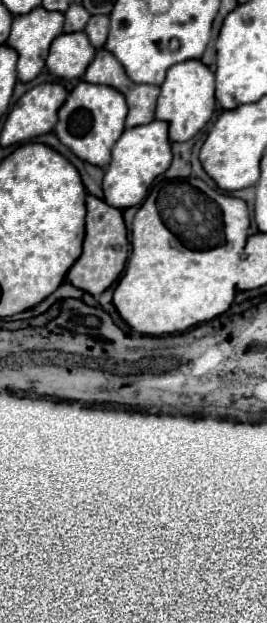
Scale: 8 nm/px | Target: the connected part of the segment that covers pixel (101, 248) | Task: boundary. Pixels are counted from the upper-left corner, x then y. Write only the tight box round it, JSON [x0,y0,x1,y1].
[67,195,129,297]

